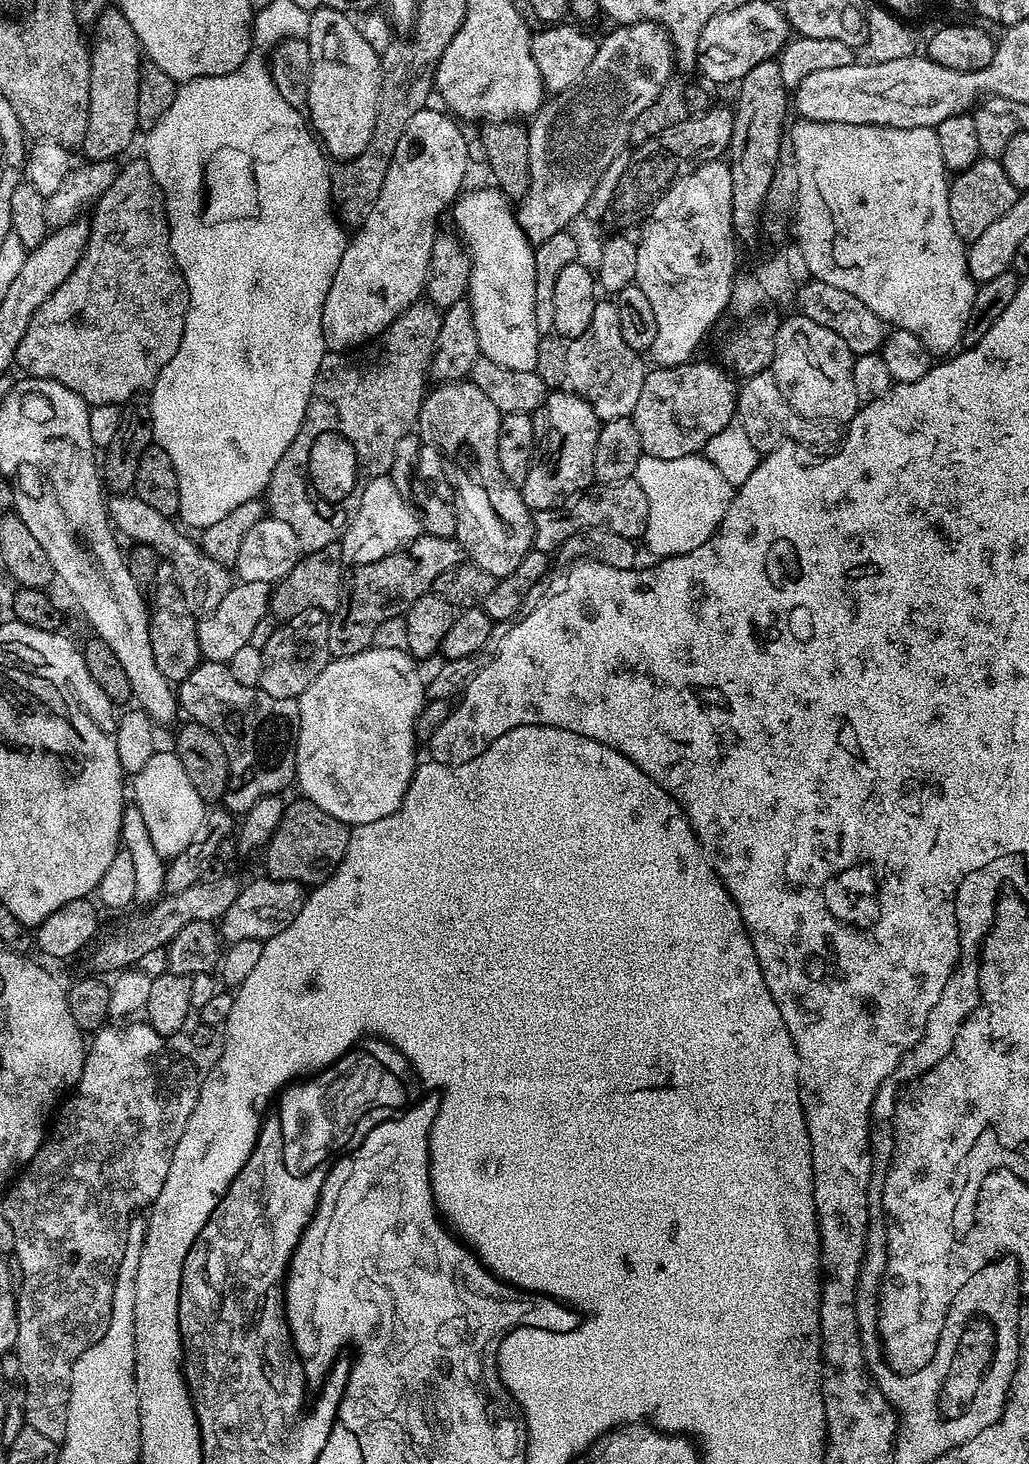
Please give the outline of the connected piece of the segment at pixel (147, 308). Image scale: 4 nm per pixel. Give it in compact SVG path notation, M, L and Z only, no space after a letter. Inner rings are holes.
M137 158L137 160L130 161L125 168L123 165L117 171L112 185L96 201L94 211L96 213L90 216L88 245L84 247L84 253L78 266L74 266L74 274L70 274L70 278L66 278L66 282L62 282L62 286L58 286L58 290L54 290L54 294L50 294L50 298L46 298L46 302L42 302L42 306L38 306L34 318L30 318L30 326L26 330L26 334L22 334L22 342L18 342L14 364L17 369L21 368L21 373L38 378L50 378L54 382L74 390L74 394L78 394L89 406L93 404L123 406L127 404L131 396L141 395L145 390L151 389L158 374L164 369L164 364L170 362L170 358L174 358L174 354L182 342L184 323L188 313L188 287L182 278L178 262L174 262L174 254L168 245L168 217L164 214L164 195L158 182L154 182L154 174L150 174L148 163Z

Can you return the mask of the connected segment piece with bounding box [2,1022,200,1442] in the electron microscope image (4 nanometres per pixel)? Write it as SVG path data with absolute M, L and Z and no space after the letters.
M136 1022L121 1023L124 1024L121 1028L105 1026L91 1037L84 1054L82 1078L76 1083L71 1095L59 1105L58 1111L51 1121L50 1131L47 1133L44 1145L38 1150L38 1154L34 1154L34 1158L29 1164L23 1165L22 1171L11 1181L10 1187L7 1189L9 1192L4 1196L4 1207L2 1207L6 1222L10 1222L11 1229L14 1230L14 1259L16 1258L20 1263L16 1298L18 1338L14 1357L20 1364L19 1379L22 1381L25 1392L24 1422L27 1427L38 1430L38 1434L46 1434L46 1438L57 1442L64 1439L66 1430L69 1428L69 1384L71 1371L74 1369L72 1359L80 1351L87 1350L87 1344L92 1344L92 1340L96 1340L96 1336L100 1336L100 1332L106 1334L104 1324L108 1324L108 1304L111 1304L114 1294L110 1273L114 1270L116 1261L119 1260L121 1250L118 1245L126 1243L129 1222L133 1216L141 1210L147 1209L158 1198L158 1194L162 1190L162 1182L166 1182L166 1174L170 1170L170 1158L174 1158L174 1146L178 1146L178 1138L182 1138L182 1130L186 1130L186 1122L190 1122L190 1114L194 1110L200 1093L198 1076L196 1080L195 1074L164 1045L167 1044L165 1037L157 1034L147 1022L132 1023Z

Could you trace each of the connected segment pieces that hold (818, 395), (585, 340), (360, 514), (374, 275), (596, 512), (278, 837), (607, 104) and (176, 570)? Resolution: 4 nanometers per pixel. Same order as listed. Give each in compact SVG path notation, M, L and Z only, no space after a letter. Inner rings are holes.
M793 314L779 321L774 338L774 358L770 371L774 374L774 382L778 382L778 390L790 402L790 406L798 414L811 420L831 420L833 422L855 421L856 412L862 406L858 398L858 390L854 390L854 357L850 346L834 334L826 326L818 326L818 322L810 322L810 318Z
M608 298L597 299L594 306L594 318L590 318L590 327L578 338L567 341L566 370L568 371L568 384L571 391L581 396L594 410L594 414L601 421L614 418L631 417L634 406L638 406L638 393L642 390L646 365L643 364L641 353L630 350L626 346L626 338L622 338L622 330L618 326L618 310L615 303Z
M391 475L374 478L366 486L366 490L362 490L362 498L358 502L356 512L352 515L352 519L349 520L348 526L344 530L344 535L338 541L340 558L345 565L355 566L378 562L390 555L391 552L399 552L407 548L412 541L417 540L422 535L422 525L417 509L404 495L405 493L398 486L394 486Z
M425 106L422 110L418 110L418 114L414 114L414 118L410 118L410 122L398 142L394 158L386 170L386 182L382 182L382 190L378 194L376 204L373 206L372 211L360 221L355 229L355 232L357 231L356 237L354 235L351 237L350 243L342 254L342 262L338 262L338 270L334 274L334 282L330 282L330 290L326 294L326 302L322 306L322 334L324 335L325 349L333 352L346 352L368 343L379 332L386 330L386 326L390 326L394 322L394 318L401 316L409 306L417 303L425 295L425 284L431 260L431 247L434 244L435 234L438 231L436 216L442 215L443 212L445 215L449 205L461 195L462 189L465 187L465 185L463 186L464 175L468 172L468 144L464 141L463 134L460 133L459 126L461 127L461 125L447 111L439 111L435 112L432 106Z
M635 478L613 484L596 482L591 488L569 496L563 504L536 512L532 517L532 546L535 551L552 554L555 548L562 547L571 536L580 536L591 528L614 530L614 534L622 534L622 538L639 541L649 518L650 505Z
M303 798L289 803L282 818L263 849L264 868L273 880L289 880L295 884L314 886L327 881L330 870L339 864L346 854L349 825L326 814L318 806Z
M639 20L633 24L621 24L613 27L613 32L608 32L597 43L596 53L594 54L594 62L590 62L590 66L586 66L586 74L582 74L582 78L574 86L570 86L570 90L562 90L555 93L547 102L540 105L539 112L531 117L528 129L528 163L530 165L530 175L528 177L528 194L519 201L518 211L516 212L516 221L524 228L524 233L528 239L533 242L539 242L547 238L550 234L558 234L565 231L569 227L568 223L575 218L576 215L583 213L587 206L587 200L590 194L594 192L596 184L599 182L601 169L610 166L617 157L618 152L626 148L632 134L632 123L634 118L638 118L638 114L642 114L642 110L646 110L646 106L650 106L650 102L654 102L654 98L658 98L658 94L662 90L662 86L666 86L666 82L674 75L674 49L672 39L668 37L668 31L660 24L654 23L652 20Z
M134 494L109 495L106 507L111 527L121 537L129 536L129 541L152 547L160 558L172 565L176 585L180 587L182 598L193 614L210 613L218 602L222 602L222 598L226 598L234 583L233 573L225 565L214 562L214 558L210 558L195 543L188 544L187 538L172 525L173 517L158 514L158 510L146 506L146 502Z

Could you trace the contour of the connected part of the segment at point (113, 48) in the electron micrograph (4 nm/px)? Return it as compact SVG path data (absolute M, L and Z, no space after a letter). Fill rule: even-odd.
M109 6L105 8L104 13L96 17L94 21L94 29L96 33L93 34L92 40L90 36L90 55L92 58L92 65L90 66L90 122L88 129L82 141L82 149L84 148L84 160L88 162L95 162L98 160L116 160L120 155L127 150L132 144L132 139L138 135L136 123L138 122L138 78L140 77L140 65L142 63L142 49L140 40L134 34L134 30L130 26L130 22L126 22L126 18L120 12L119 7Z

